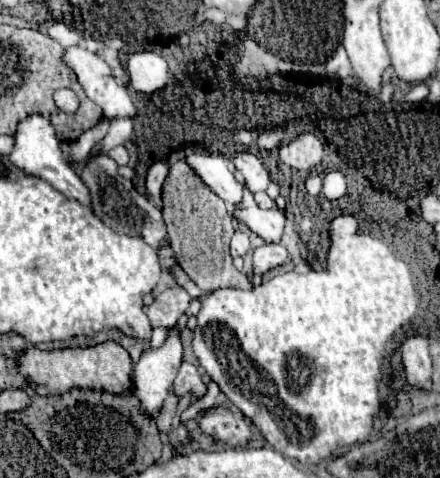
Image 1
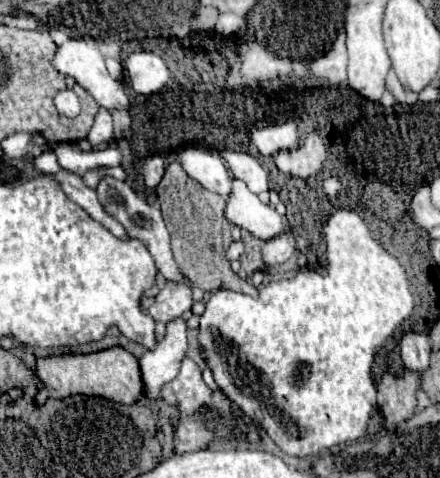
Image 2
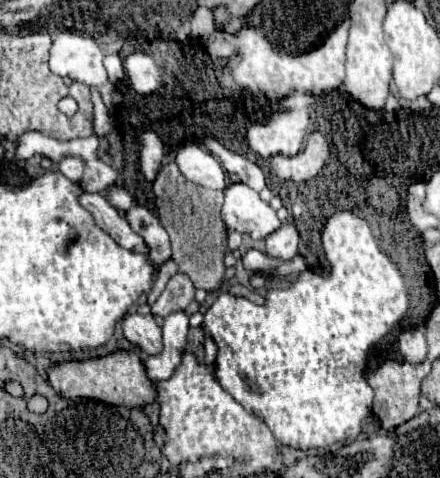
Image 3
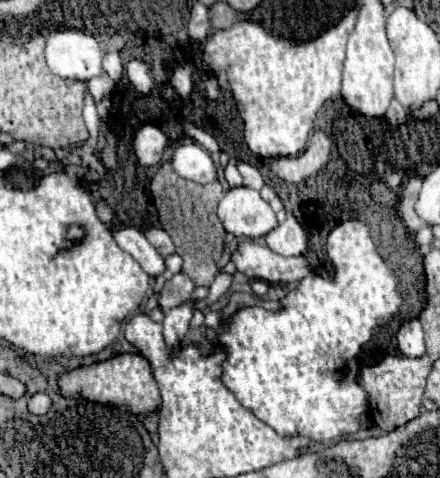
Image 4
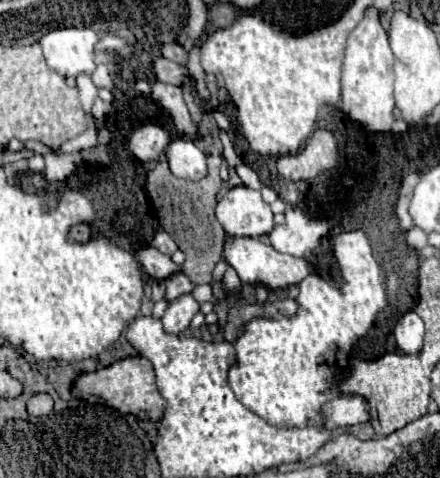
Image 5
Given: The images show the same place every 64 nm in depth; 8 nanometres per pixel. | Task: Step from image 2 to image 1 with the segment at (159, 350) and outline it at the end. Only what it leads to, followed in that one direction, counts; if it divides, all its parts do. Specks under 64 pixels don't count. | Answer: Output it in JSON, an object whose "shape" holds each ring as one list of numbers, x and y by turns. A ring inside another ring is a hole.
{"shape":[[172,326,166,342,160,348,150,348,144,358,140,358,140,364,134,366,134,394,148,414,158,412,168,398,168,388,180,370,182,354,182,334]]}

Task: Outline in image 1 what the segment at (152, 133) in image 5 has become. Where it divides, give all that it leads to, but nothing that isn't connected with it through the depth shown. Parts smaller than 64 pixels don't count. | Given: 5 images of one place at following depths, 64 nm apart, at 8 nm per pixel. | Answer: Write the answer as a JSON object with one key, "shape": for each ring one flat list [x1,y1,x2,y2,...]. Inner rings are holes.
{"shape":[[154,162,146,172,146,190,150,192,150,196,156,204,160,204,160,188,162,188,162,182,168,172,169,165,166,162]]}

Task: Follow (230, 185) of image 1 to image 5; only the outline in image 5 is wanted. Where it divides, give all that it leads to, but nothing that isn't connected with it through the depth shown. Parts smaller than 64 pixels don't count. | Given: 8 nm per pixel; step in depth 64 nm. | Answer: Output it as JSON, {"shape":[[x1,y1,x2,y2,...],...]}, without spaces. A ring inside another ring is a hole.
{"shape":[[172,140,164,152,174,176,186,180,200,180,206,176,206,156,192,140]]}

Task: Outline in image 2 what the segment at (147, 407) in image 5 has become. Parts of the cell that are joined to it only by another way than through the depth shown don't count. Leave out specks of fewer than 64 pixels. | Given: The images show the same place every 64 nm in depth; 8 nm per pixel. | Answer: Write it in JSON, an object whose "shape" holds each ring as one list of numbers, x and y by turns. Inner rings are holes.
{"shape":[[114,346,94,354,68,354,68,356,52,356,40,358,36,374,44,382,44,390,48,396,68,398,74,394,100,396,120,404,134,404,144,398,144,382,138,358,128,350]]}

